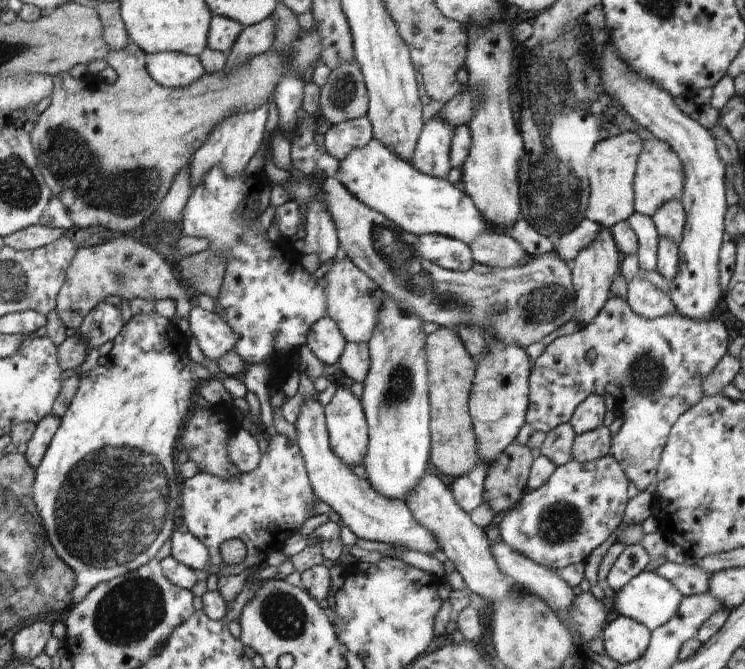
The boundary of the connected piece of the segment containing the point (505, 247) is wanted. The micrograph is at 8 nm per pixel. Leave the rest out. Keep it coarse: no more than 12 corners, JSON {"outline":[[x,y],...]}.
{"outline":[[482,232],[468,244],[475,262],[518,267],[527,254],[507,234]]}

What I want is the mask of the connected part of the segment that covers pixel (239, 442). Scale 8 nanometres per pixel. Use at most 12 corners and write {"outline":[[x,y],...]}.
{"outline":[[239,429],[230,438],[228,456],[241,473],[261,463],[256,437]]}

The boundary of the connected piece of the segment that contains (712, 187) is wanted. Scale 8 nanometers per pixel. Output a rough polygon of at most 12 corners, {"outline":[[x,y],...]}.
{"outline":[[609,40],[600,90],[685,168],[680,262],[682,316],[720,304],[727,164],[709,129],[632,72]]}

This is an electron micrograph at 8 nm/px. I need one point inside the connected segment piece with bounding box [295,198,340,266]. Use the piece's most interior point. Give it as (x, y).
(321, 239)

